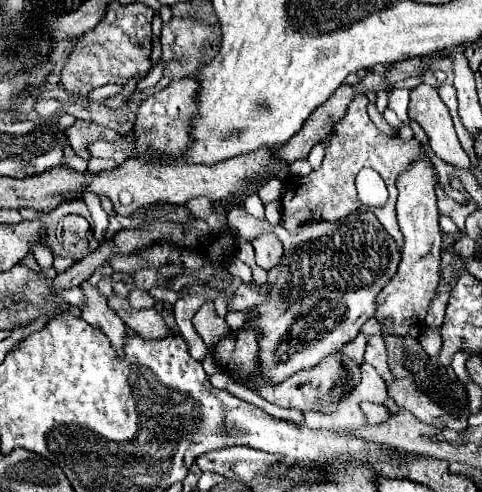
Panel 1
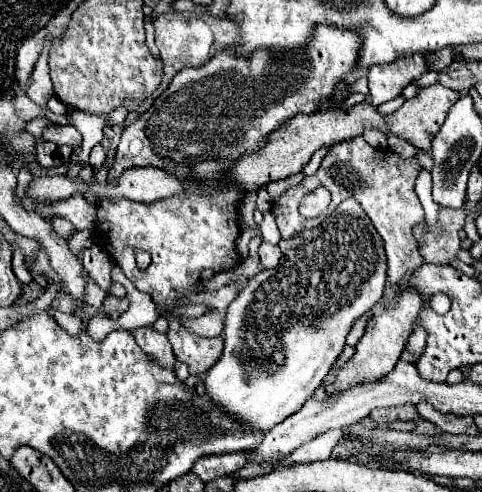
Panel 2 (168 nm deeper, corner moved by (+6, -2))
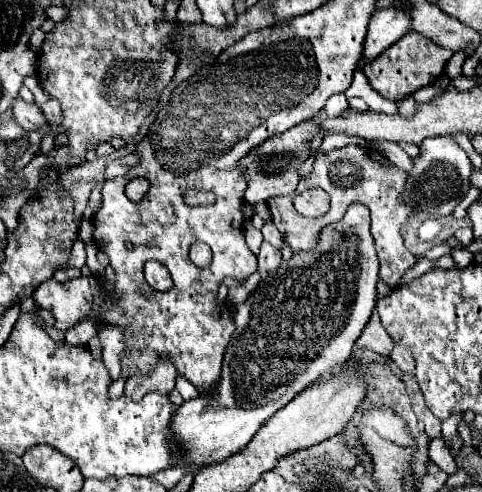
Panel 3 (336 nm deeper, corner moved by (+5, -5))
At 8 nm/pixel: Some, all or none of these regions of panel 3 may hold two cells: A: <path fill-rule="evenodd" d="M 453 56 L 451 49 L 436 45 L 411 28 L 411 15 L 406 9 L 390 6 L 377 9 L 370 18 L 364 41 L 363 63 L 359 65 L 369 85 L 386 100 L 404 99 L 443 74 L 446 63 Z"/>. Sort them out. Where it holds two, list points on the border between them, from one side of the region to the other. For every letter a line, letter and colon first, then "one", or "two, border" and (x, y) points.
A: two, border (412, 31), (406, 32), (383, 51), (363, 62)

